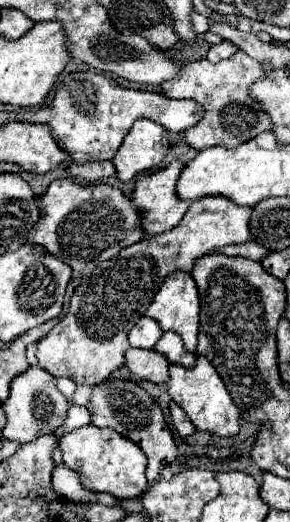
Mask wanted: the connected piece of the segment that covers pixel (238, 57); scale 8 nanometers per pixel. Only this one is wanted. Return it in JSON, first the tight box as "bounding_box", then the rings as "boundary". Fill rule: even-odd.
{"bounding_box":[161,51,273,149],"boundary":[[[237,51],[229,59],[223,59],[215,65],[207,59],[187,63],[183,75],[179,75],[179,79],[171,79],[171,83],[163,83],[161,89],[169,99],[193,99],[205,109],[205,117],[195,127],[185,131],[187,145],[195,149],[207,149],[215,145],[235,147],[257,137],[259,133],[273,129],[271,117],[249,95],[249,87],[265,75],[267,71],[257,59],[249,57],[243,51]]]}

